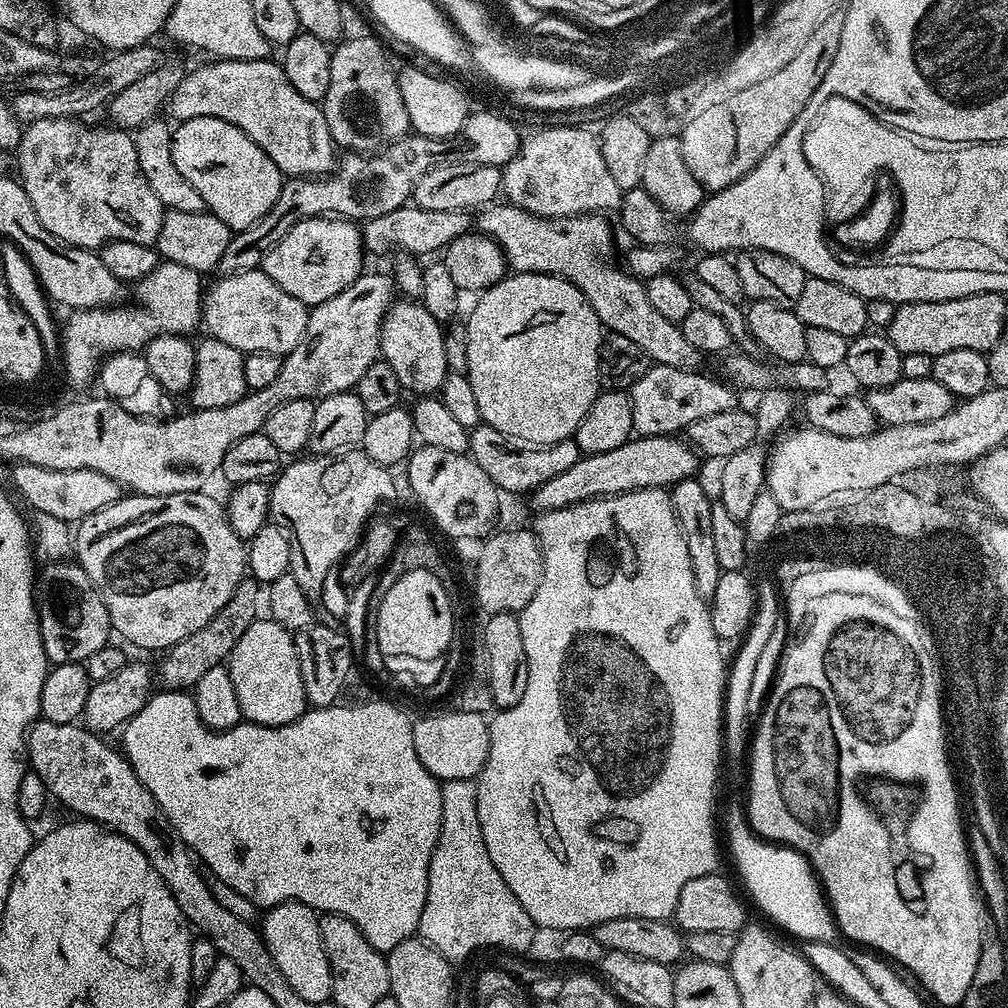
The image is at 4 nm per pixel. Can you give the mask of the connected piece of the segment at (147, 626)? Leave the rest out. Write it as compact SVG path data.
M201 490L199 492L170 494L169 496L138 496L135 494L124 494L110 506L98 510L94 514L90 514L86 519L79 521L79 523L75 525L75 563L79 564L82 570L86 570L86 574L90 578L90 582L98 590L102 602L106 602L106 610L110 614L110 622L112 623L117 637L120 635L122 639L129 640L130 643L137 644L140 648L160 648L159 650L170 649L178 642L182 642L182 638L194 634L194 630L202 630L202 626L206 626L206 622L210 622L210 618L214 618L214 614L218 614L222 610L222 606L226 606L226 602L230 602L234 590L239 586L240 581L245 579L245 541L230 526L221 501L219 504L214 497L207 496L206 493L207 491Z

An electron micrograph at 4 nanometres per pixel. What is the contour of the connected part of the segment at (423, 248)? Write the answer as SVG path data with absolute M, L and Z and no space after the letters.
M407 204L389 214L365 221L361 236L365 249L372 255L405 251L415 256L442 250L456 237L463 236L472 226L469 211L422 210L415 204Z

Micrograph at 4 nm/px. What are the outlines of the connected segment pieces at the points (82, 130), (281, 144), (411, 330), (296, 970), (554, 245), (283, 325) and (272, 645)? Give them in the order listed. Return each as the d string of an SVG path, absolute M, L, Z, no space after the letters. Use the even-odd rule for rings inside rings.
M66 116L42 118L24 128L14 153L14 166L20 170L18 179L26 190L26 198L30 198L30 206L34 206L34 214L38 214L38 222L42 222L54 238L76 248L99 250L115 240L155 245L166 209L158 194L150 190L142 166L138 166L135 139L123 128L91 128L84 123L88 122Z
M209 59L209 64L200 64L193 72L185 71L177 89L166 103L166 112L173 116L173 121L190 118L222 118L222 122L230 122L238 126L266 154L270 154L270 162L278 166L285 177L326 176L333 171L338 160L338 152L332 142L330 126L326 126L324 109L317 101L302 98L294 86L290 86L290 78L286 78L283 67L275 64L275 59L266 60L222 60Z
M400 298L388 309L382 322L380 335L380 356L398 374L398 382L405 393L416 392L417 397L439 393L444 380L449 376L446 362L446 335L441 321L424 308L423 303L407 298Z
M285 900L263 913L262 939L264 947L272 955L272 961L282 970L286 982L306 1002L332 1000L332 971L322 946L320 916L315 908L296 900Z
M493 202L477 211L474 224L480 235L488 236L494 243L504 250L507 267L513 273L517 272L545 272L551 276L561 276L568 280L578 290L582 290L584 297L590 302L594 314L598 314L601 325L609 333L617 332L622 338L630 338L634 346L642 346L649 361L665 364L675 368L696 370L701 367L702 354L682 334L680 325L670 322L670 318L662 318L654 306L650 306L650 298L646 294L644 284L631 272L620 268L612 261L612 228L604 221L600 214L585 214L582 216L535 216L532 212L522 210L518 206L507 202Z
M262 270L220 276L213 288L202 297L202 324L209 328L211 339L226 342L239 352L265 352L285 357L302 342L306 334L309 305L286 294Z
M258 618L238 638L238 646L227 658L226 667L230 674L230 682L234 682L234 694L238 694L238 706L240 715L247 723L261 724L267 728L277 728L283 724L293 724L299 720L306 711L304 687L302 686L302 674L298 670L298 654L296 653L296 641L293 633L287 628L277 624L271 618Z

